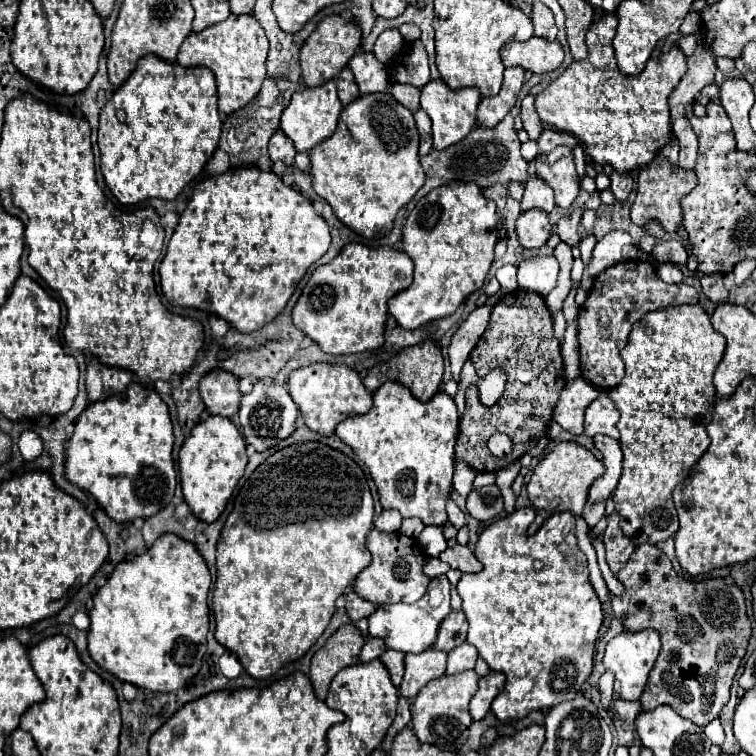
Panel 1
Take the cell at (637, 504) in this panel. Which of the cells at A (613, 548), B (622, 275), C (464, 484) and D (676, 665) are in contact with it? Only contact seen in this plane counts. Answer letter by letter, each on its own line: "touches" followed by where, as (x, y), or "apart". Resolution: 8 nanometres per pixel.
A: touches (628, 536)
B: touches (631, 330)
C: apart
D: touches (646, 543)

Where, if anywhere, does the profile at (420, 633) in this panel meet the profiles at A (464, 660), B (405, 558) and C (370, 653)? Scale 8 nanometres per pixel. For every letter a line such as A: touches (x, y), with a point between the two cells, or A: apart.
A: apart
B: touches (405, 602)
C: touches (380, 638)

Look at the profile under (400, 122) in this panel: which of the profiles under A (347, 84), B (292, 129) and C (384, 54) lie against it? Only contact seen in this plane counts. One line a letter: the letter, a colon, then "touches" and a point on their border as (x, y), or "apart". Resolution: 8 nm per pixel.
A: touches (352, 101)
B: touches (332, 133)
C: apart

